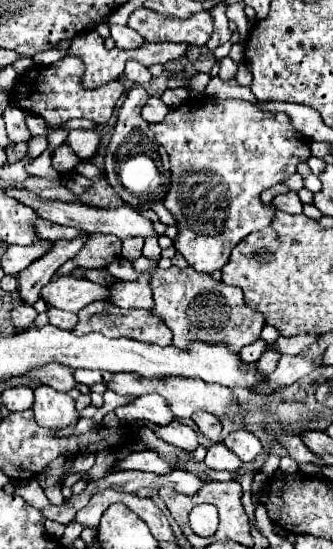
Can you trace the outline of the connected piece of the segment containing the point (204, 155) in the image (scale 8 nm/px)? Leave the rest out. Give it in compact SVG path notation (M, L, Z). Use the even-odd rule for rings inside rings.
M199 98L185 102L177 108L171 108L167 118L159 124L151 124L157 142L167 150L171 158L171 190L165 196L163 204L177 218L177 238L175 248L197 272L213 274L229 262L229 252L237 242L255 230L261 230L271 224L273 204L265 206L259 202L259 194L295 172L299 158L307 160L311 156L309 140L301 136L293 126L287 114L261 112L255 104L235 98Z

